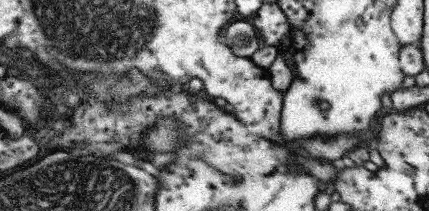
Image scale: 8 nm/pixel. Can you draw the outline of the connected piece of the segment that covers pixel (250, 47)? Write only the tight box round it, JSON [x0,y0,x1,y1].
[222,19,260,58]

